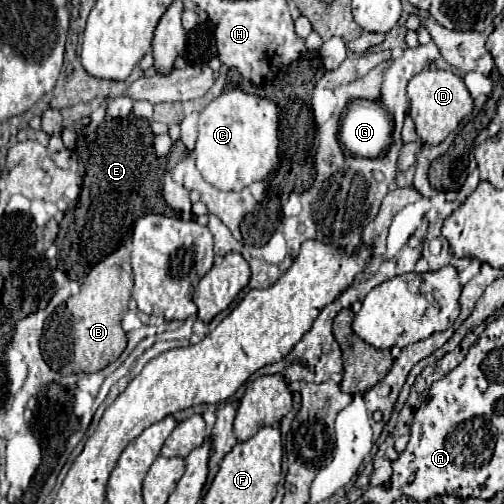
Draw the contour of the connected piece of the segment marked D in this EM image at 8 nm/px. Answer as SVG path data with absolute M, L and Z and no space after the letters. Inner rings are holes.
M425 69L423 73L417 73L407 85L407 97L409 97L409 115L415 121L417 135L431 145L441 143L451 131L457 129L459 121L473 111L473 99L463 79L443 69Z

